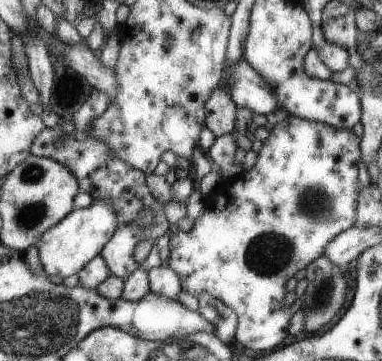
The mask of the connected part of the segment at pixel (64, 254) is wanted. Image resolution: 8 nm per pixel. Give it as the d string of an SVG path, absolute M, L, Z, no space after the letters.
M92 200L86 208L73 209L58 224L54 224L34 239L42 273L70 277L80 271L88 261L98 255L115 232L116 218L111 203Z

